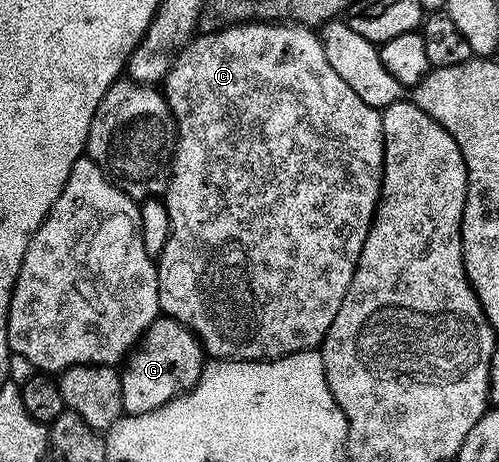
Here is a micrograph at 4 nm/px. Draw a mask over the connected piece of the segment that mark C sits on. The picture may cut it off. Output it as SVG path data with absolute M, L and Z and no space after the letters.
M229 23L226 29L217 29L214 33L194 36L189 44L173 58L173 66L167 71L163 82L163 96L169 104L170 118L177 120L177 158L173 161L173 178L169 181L169 190L165 193L165 213L169 216L169 234L165 237L165 246L161 249L161 257L156 258L157 286L159 287L159 310L164 316L175 319L186 325L194 337L201 342L201 348L210 358L223 361L273 361L276 357L286 357L289 353L298 353L304 349L317 349L321 340L327 335L343 299L347 295L347 287L351 283L351 275L357 266L359 255L363 251L363 243L367 237L369 224L373 222L373 213L377 209L377 198L381 196L381 164L385 154L385 140L381 134L381 113L372 109L327 63L327 55L321 46L320 36L312 28L292 23Z

